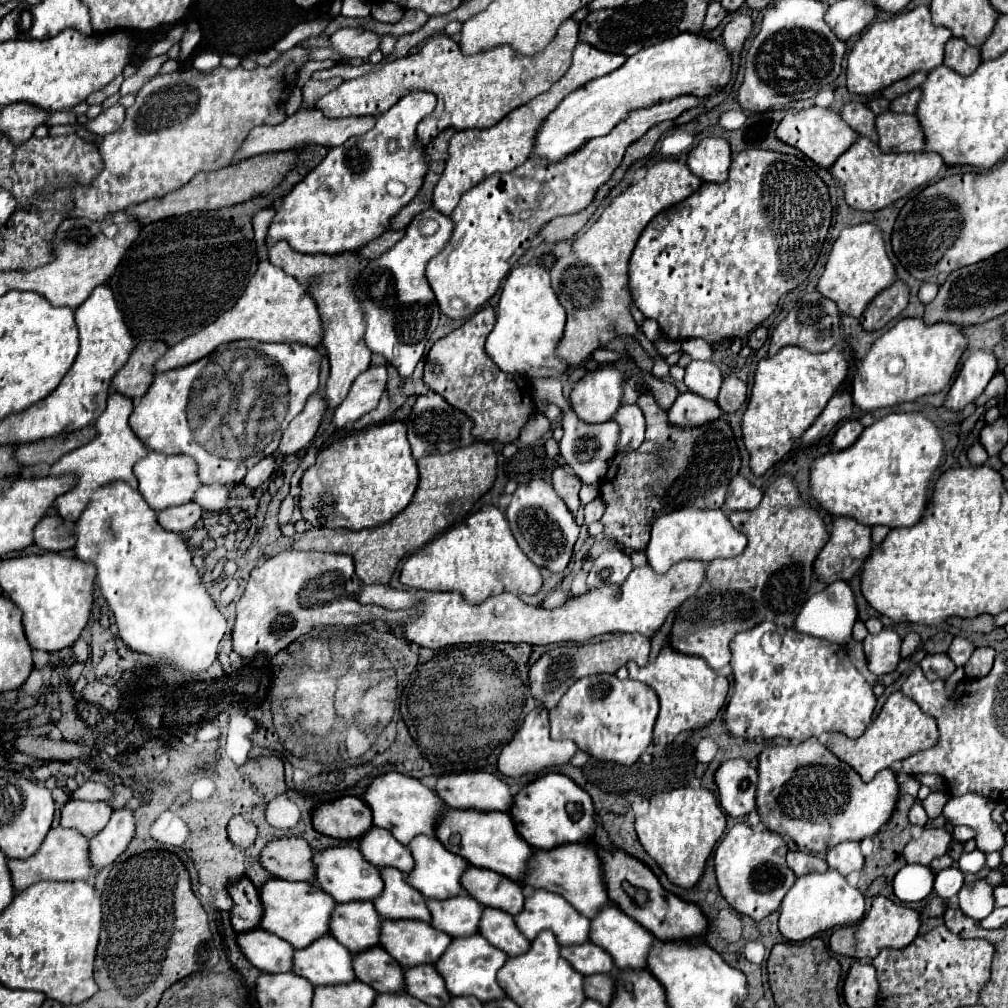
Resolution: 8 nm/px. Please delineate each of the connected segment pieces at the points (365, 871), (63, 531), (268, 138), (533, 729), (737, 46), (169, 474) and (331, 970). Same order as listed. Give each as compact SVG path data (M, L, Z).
M328 847L328 849L316 851L312 859L314 859L314 871L316 871L314 885L326 891L336 903L374 901L384 889L384 881L380 877L378 867L366 863L366 859L354 847Z
M58 515L44 517L34 533L36 545L46 551L68 551L74 547L74 527L66 527L66 521Z
M302 105L292 117L288 117L284 123L280 125L260 125L254 127L248 135L248 139L244 141L242 149L238 151L234 163L260 155L260 153L268 153L268 151L288 151L292 147L298 145L324 145L324 147L336 147L342 145L344 141L348 141L354 135L364 135L366 131L370 131L376 123L376 117L350 117L350 119L326 119L320 111L316 111L314 105Z
M538 707L534 711L530 711L522 723L522 727L518 729L518 733L514 733L512 741L502 749L500 757L498 757L498 771L502 775L508 777L520 777L524 773L538 773L546 767L552 765L564 765L572 759L572 755L576 753L576 745L574 741L554 741L550 739L550 721L548 721L548 711Z
M738 15L736 19L732 19L726 25L726 29L722 33L722 43L726 45L726 49L730 51L734 61L738 61L738 57L742 53L742 47L746 43L746 39L750 37L752 29L754 29L754 21L748 15Z
M150 451L142 461L136 463L134 473L140 483L140 493L148 501L148 505L156 511L162 511L172 505L184 505L194 499L194 493L200 489L198 465L188 455L162 455L158 451Z
M326 935L308 945L306 949L294 951L292 973L308 979L312 985L350 983L354 981L350 959L350 951L334 937Z

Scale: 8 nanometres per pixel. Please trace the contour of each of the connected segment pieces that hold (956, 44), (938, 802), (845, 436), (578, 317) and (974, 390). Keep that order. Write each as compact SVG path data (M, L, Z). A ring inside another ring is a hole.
M954 37L946 43L944 65L954 69L956 73L970 75L978 69L980 63L982 63L982 57L978 47L970 47L964 39L954 39Z
M940 791L940 793L930 793L930 795L922 801L922 807L926 809L928 817L930 817L930 819L934 819L934 817L938 817L938 815L942 813L944 805L948 803L948 799L950 799L950 795L948 795L946 791Z
M852 419L852 421L842 423L842 425L838 427L834 439L832 439L834 449L846 449L846 447L850 447L850 445L860 437L862 429L864 429L864 425L862 425L858 419Z
M662 159L654 163L646 177L632 183L620 193L600 215L600 219L572 243L572 253L560 257L550 269L552 289L568 313L564 337L556 349L560 359L570 367L580 365L596 349L608 345L620 335L638 335L638 327L630 315L632 295L628 285L628 261L632 249L654 215L690 197L702 181L678 159Z
M988 351L970 353L970 357L964 361L956 381L948 391L944 407L952 411L962 411L986 389L994 373L996 373L996 357L992 353Z

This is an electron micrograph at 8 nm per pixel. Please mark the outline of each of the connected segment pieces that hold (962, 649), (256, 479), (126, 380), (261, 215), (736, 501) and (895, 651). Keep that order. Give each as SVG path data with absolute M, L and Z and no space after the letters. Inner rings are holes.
M954 637L952 645L950 645L950 649L948 649L948 657L954 661L956 667L960 667L960 665L964 665L964 663L970 659L972 651L974 651L974 645L972 645L968 639L964 639L964 637Z
M270 455L270 457L264 457L258 465L254 465L254 467L246 473L246 477L244 477L244 485L252 487L252 489L260 487L266 479L270 479L270 475L274 473L274 469L276 469L276 461L274 461L274 457L272 457L272 455Z
M142 341L134 347L128 363L114 375L112 385L130 399L142 397L154 381L154 363L166 353L164 341Z
M262 209L254 215L254 231L256 231L256 247L264 249L266 247L266 233L272 223L274 209Z
M736 475L730 481L726 501L724 501L724 511L750 511L756 509L762 499L762 491L756 489L750 481L746 481L742 475Z
M882 631L878 635L866 635L864 653L868 669L874 675L892 673L900 663L900 637L894 631Z

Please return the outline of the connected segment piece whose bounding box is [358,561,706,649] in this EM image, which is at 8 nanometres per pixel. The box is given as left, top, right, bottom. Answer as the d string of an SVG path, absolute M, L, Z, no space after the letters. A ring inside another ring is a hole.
M678 561L668 569L668 573L658 575L650 565L636 567L628 579L618 585L602 585L588 589L584 595L570 597L564 605L554 609L526 605L514 593L500 593L488 597L488 603L470 605L466 599L452 593L426 593L426 591L396 591L392 587L362 585L358 601L374 603L384 609L410 609L410 621L404 623L404 637L410 643L428 649L440 649L458 643L528 643L528 645L550 645L564 641L588 641L604 633L642 633L652 637L654 631L662 627L668 613L682 605L686 597L694 595L704 581L706 565L702 561Z

